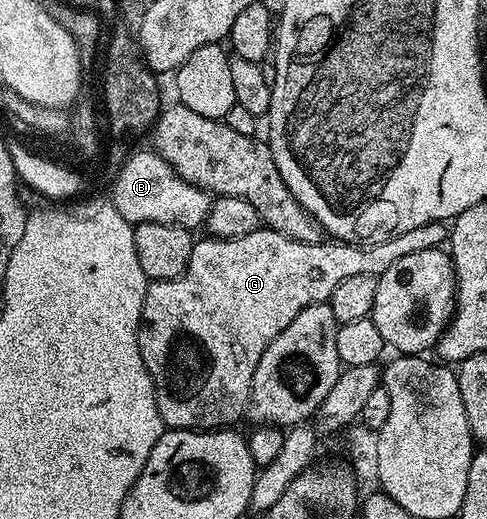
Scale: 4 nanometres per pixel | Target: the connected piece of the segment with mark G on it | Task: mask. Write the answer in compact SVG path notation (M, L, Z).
M443 222L427 223L398 237L390 237L390 241L371 245L290 241L290 237L282 237L282 233L267 229L233 239L203 238L193 242L190 261L184 272L173 279L149 282L142 301L138 349L154 381L158 413L168 429L214 431L236 425L240 418L245 418L254 369L258 369L262 353L266 353L270 341L274 341L274 337L278 337L278 333L282 333L282 329L286 329L306 305L329 302L334 289L338 289L346 277L379 277L394 265L394 261L402 261L402 257L410 257L410 253L443 248L449 242L450 231Z

